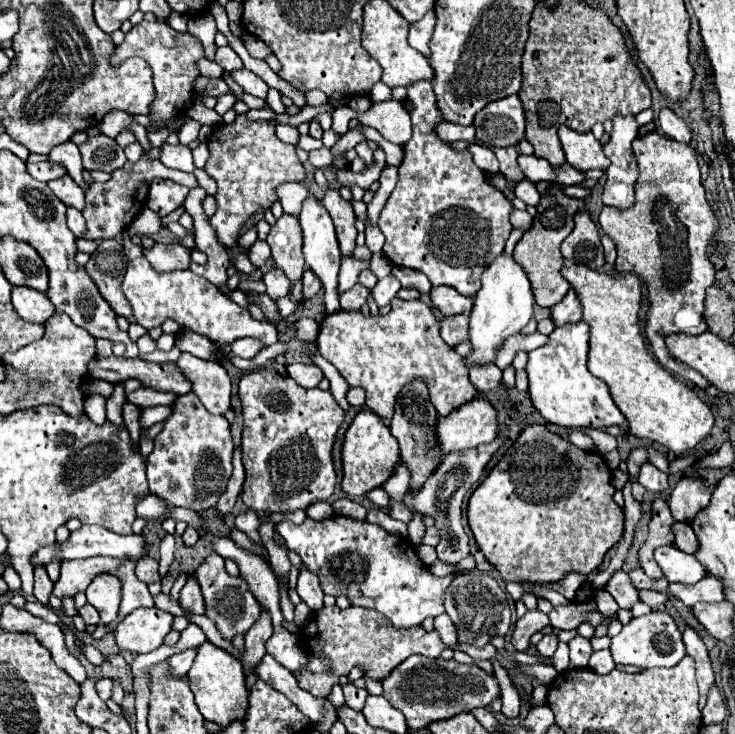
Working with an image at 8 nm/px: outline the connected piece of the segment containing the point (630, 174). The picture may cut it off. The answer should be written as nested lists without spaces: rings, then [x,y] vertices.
[[[616,116],[612,122],[614,122],[614,130],[612,130],[610,142],[604,146],[604,154],[610,158],[612,164],[606,170],[606,184],[604,184],[602,200],[606,206],[626,210],[634,204],[634,182],[638,178],[638,166],[636,166],[636,158],[632,152],[632,140],[638,136],[638,124],[634,116],[626,116],[626,118]]]

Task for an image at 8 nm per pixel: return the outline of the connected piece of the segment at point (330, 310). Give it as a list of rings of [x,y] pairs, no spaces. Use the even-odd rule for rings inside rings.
[[[308,194],[308,198],[302,202],[302,212],[298,216],[302,232],[304,232],[304,258],[306,264],[312,268],[312,272],[320,278],[322,286],[324,286],[324,296],[326,296],[326,314],[334,314],[340,312],[340,302],[338,302],[338,268],[340,268],[340,250],[338,250],[338,240],[336,240],[336,232],[334,232],[334,224],[330,220],[330,214],[326,212],[326,208],[322,206],[322,202],[314,196]]]

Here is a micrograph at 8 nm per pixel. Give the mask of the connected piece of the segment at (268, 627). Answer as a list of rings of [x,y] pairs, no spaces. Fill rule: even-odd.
[[[262,610],[262,616],[258,622],[250,628],[250,632],[244,636],[244,656],[242,656],[242,666],[244,666],[244,676],[246,676],[246,688],[252,690],[252,686],[258,682],[258,674],[254,674],[254,666],[258,666],[258,660],[266,654],[264,644],[272,636],[272,624],[270,616],[266,610]]]

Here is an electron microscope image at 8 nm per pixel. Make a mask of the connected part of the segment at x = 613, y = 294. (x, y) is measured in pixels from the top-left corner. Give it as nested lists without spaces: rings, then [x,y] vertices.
[[[580,264],[562,266],[560,274],[570,282],[582,304],[582,320],[590,326],[590,352],[588,370],[604,380],[616,406],[624,412],[630,432],[638,438],[658,442],[682,454],[692,450],[702,438],[708,436],[714,416],[710,408],[668,370],[664,370],[646,350],[638,312],[642,302],[642,282],[634,274],[608,276]]]

